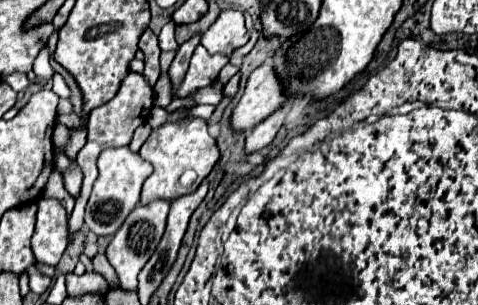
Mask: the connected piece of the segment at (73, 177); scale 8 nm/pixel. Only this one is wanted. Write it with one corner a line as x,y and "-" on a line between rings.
75,167
75,169
71,169
71,171
65,171
65,173
63,173
63,179
65,179
65,189
67,189
73,197
77,197
77,193
79,193
79,189
81,189
81,179
83,179
81,169

